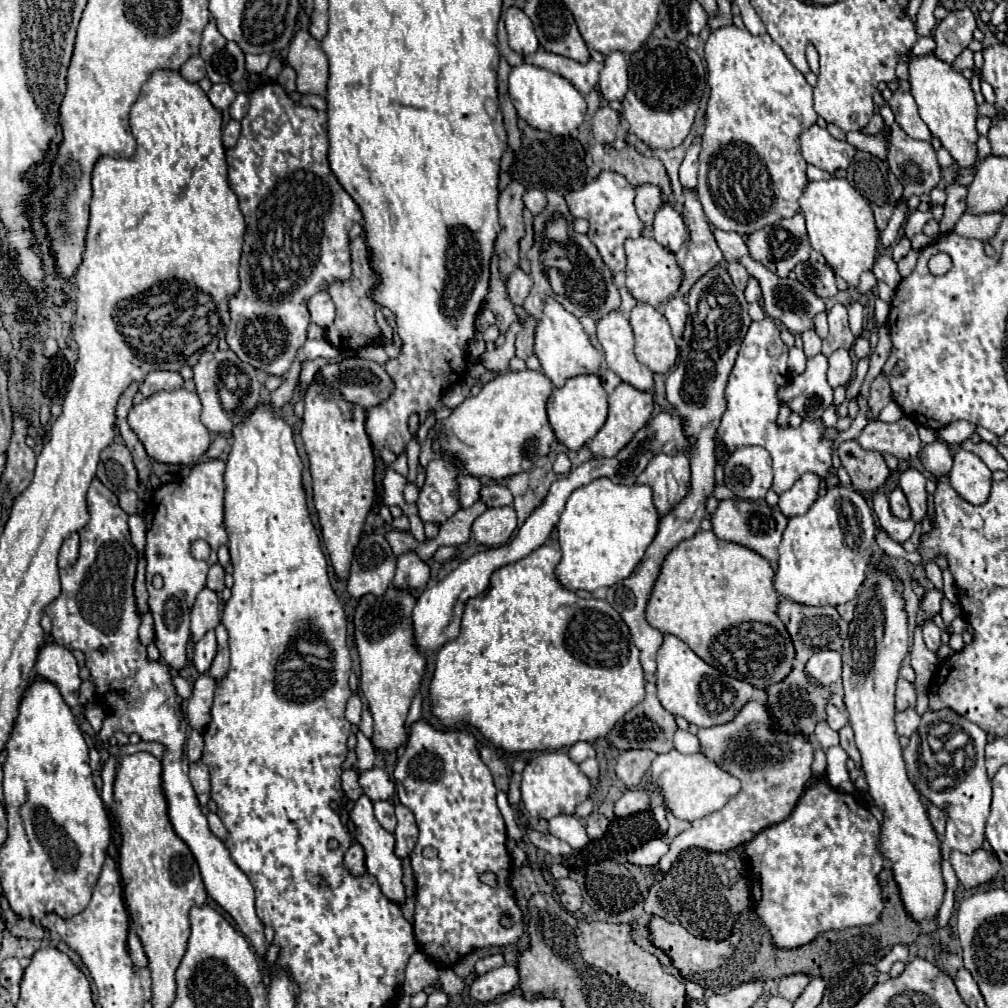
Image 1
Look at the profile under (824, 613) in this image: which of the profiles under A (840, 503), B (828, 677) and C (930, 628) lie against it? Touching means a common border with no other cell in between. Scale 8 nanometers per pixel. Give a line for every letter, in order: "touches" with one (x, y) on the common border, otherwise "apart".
A: touches (805, 604)
B: touches (820, 649)
C: apart

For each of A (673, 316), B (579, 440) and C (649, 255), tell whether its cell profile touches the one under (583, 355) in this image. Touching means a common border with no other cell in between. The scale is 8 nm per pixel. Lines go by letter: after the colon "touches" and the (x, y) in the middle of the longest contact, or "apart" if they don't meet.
A: apart
B: touches (577, 375)
C: apart

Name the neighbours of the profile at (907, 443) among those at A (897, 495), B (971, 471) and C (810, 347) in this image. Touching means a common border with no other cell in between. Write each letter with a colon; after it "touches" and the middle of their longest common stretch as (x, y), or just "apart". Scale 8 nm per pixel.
A: apart
B: apart
C: apart

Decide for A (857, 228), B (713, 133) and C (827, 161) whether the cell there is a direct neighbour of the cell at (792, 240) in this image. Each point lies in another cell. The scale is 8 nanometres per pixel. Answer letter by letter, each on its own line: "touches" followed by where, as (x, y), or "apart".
A: touches (805, 228)
B: touches (771, 223)
C: apart

